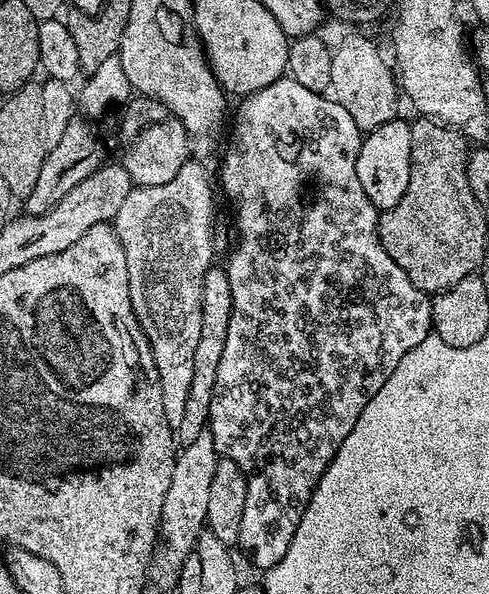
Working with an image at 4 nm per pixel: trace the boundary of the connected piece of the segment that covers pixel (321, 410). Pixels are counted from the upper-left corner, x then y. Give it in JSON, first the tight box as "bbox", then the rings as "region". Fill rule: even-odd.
{"bbox":[208,78,433,570],"region":[[[283,78],[272,82],[268,86],[264,86],[264,90],[250,93],[239,104],[242,105],[239,106],[238,117],[234,120],[234,133],[231,134],[230,145],[227,146],[226,153],[222,156],[222,188],[226,191],[227,198],[232,203],[238,204],[238,245],[235,246],[234,253],[230,256],[230,261],[225,261],[224,264],[226,273],[228,274],[228,286],[232,286],[232,318],[228,322],[228,338],[224,341],[224,355],[220,358],[220,367],[216,370],[216,386],[212,390],[212,406],[210,407],[208,431],[212,434],[212,442],[216,446],[219,457],[223,460],[236,462],[236,466],[240,466],[240,470],[246,475],[244,518],[240,518],[240,538],[238,539],[237,547],[239,549],[243,548],[246,551],[247,558],[259,570],[265,570],[276,566],[280,562],[280,558],[284,558],[284,554],[288,554],[288,546],[292,542],[292,534],[296,534],[296,526],[300,522],[302,511],[306,509],[306,504],[310,500],[312,490],[320,482],[324,470],[332,462],[332,458],[336,454],[338,447],[344,442],[344,438],[348,438],[348,434],[352,434],[352,426],[356,426],[356,422],[360,418],[364,406],[368,406],[368,402],[378,393],[380,386],[384,386],[384,382],[388,382],[388,378],[392,374],[392,370],[396,370],[400,358],[404,358],[404,354],[408,354],[408,350],[420,346],[420,342],[424,342],[424,338],[431,335],[433,310],[431,308],[431,297],[427,293],[421,292],[412,282],[412,278],[408,278],[408,274],[404,274],[404,270],[400,270],[400,266],[396,266],[396,262],[392,262],[392,258],[388,258],[388,254],[378,237],[379,210],[396,206],[396,202],[400,202],[400,198],[404,198],[404,190],[408,190],[408,174],[412,166],[411,121],[409,119],[403,120],[403,118],[397,118],[363,135],[358,130],[351,115],[344,110],[343,106],[338,105],[329,95],[308,90],[308,86],[300,86],[300,82],[296,82],[292,78]]]}

